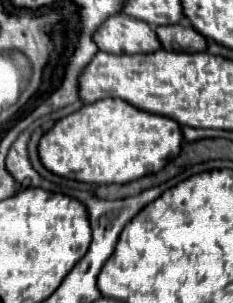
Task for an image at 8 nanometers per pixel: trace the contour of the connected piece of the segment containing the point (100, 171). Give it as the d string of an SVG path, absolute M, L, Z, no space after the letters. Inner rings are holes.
M101 99L59 119L39 143L41 163L55 175L91 183L129 183L161 171L181 151L183 129L169 117L141 111L123 99Z

